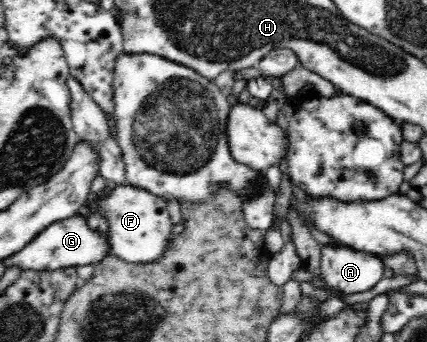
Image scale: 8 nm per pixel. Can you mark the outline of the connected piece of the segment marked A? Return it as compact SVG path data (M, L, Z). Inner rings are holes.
M341 247L322 248L321 278L340 294L364 293L384 276L385 264L374 253Z

